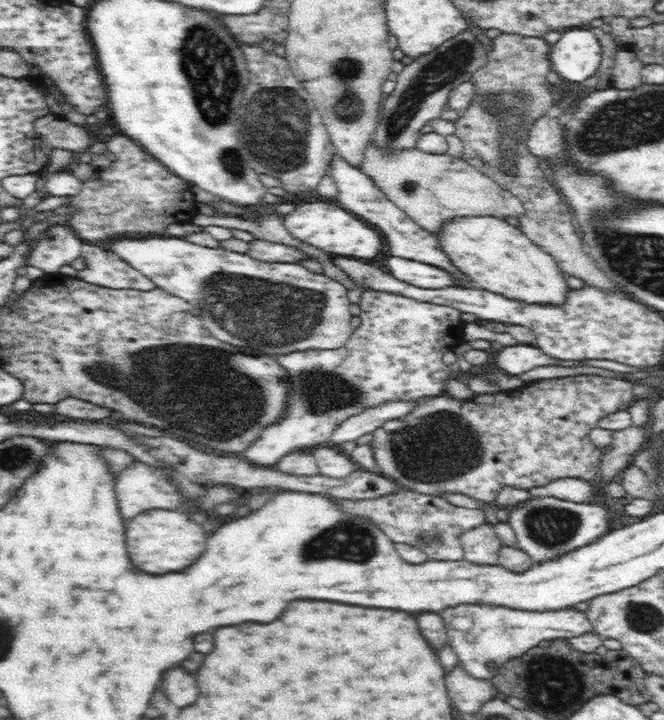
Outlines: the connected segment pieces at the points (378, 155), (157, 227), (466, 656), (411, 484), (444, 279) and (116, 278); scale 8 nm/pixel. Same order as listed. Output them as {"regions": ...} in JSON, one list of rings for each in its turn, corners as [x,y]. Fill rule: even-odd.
{"regions":[[[[373,141],[367,144],[359,169],[367,174],[374,184],[416,221],[425,231],[439,234],[447,222],[468,216],[506,216],[518,218],[524,212],[522,201],[502,188],[492,177],[486,176],[463,158],[446,154],[428,154],[417,147],[390,153],[381,150]]],[[[123,134],[110,136],[105,140],[107,148],[118,148],[118,160],[111,164],[108,170],[96,172],[96,176],[88,182],[82,183],[82,188],[76,196],[73,196],[72,206],[78,208],[68,220],[76,235],[88,242],[106,242],[116,236],[146,236],[146,234],[158,234],[164,237],[166,224],[182,224],[196,216],[196,200],[190,192],[186,180],[169,171],[158,159],[154,159],[143,148]]],[[[458,604],[440,612],[448,630],[450,646],[459,658],[459,664],[474,678],[490,680],[497,669],[511,658],[522,656],[542,640],[574,638],[593,632],[588,617],[571,607],[544,612],[514,610],[504,606]]],[[[577,374],[566,377],[540,379],[536,381],[524,382],[523,386],[511,391],[500,392],[484,392],[484,394],[473,394],[468,399],[456,399],[448,394],[440,396],[428,396],[422,398],[414,410],[406,412],[404,418],[396,418],[396,420],[388,419],[375,431],[372,437],[372,451],[378,472],[387,476],[389,479],[397,481],[400,485],[408,490],[418,492],[418,494],[445,496],[446,494],[464,494],[470,496],[484,505],[492,503],[505,486],[519,488],[522,490],[530,490],[531,488],[543,487],[545,484],[554,480],[563,478],[577,478],[586,480],[588,483],[594,481],[598,474],[599,465],[603,456],[603,449],[596,447],[591,440],[591,432],[597,427],[598,422],[609,414],[627,410],[627,408],[636,399],[632,393],[632,384],[626,379],[608,378],[600,375]]],[[[390,256],[386,260],[386,272],[390,272],[394,278],[408,282],[412,286],[420,288],[446,288],[456,287],[453,275],[440,267],[432,264],[424,264],[418,260],[410,260],[400,256]]],[[[83,244],[81,256],[86,259],[87,267],[79,270],[77,277],[84,282],[112,289],[141,291],[157,287],[147,276],[132,268],[104,246]]]]}

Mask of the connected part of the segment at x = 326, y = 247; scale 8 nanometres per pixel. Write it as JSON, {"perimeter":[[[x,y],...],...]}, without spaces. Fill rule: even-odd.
{"perimeter":[[[327,199],[295,203],[294,209],[282,215],[282,224],[286,230],[300,242],[312,244],[324,252],[342,254],[342,256],[358,256],[358,258],[376,258],[382,252],[382,238],[378,232],[366,223],[362,223],[352,213],[344,210],[334,201]]]}

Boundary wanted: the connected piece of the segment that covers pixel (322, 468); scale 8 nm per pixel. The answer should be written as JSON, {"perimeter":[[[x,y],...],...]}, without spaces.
{"perimeter":[[[328,444],[322,445],[313,455],[316,458],[320,475],[332,479],[342,479],[356,470],[356,464],[352,458],[344,452],[340,452],[337,447]]]}

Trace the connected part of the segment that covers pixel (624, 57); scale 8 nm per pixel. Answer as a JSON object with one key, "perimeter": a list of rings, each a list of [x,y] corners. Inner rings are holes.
{"perimeter":[[[626,47],[616,50],[615,64],[611,73],[611,84],[617,90],[639,88],[643,83],[641,70],[645,65],[637,54]]]}

